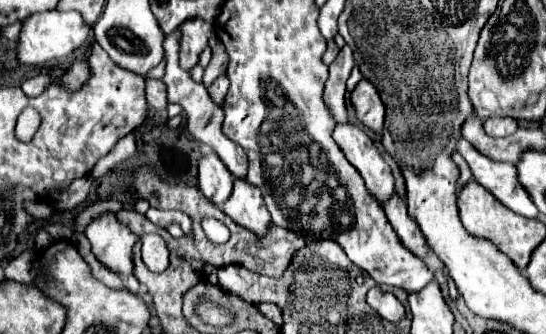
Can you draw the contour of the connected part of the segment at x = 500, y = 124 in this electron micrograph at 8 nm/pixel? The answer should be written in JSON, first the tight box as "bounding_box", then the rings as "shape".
{"bounding_box":[484,118,518,138],"shape":[[[488,118],[484,120],[484,130],[492,138],[502,138],[514,134],[518,130],[518,122],[514,118]]]}

